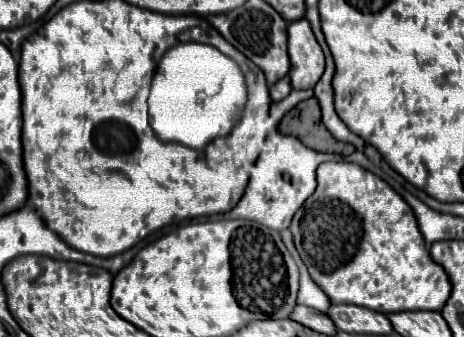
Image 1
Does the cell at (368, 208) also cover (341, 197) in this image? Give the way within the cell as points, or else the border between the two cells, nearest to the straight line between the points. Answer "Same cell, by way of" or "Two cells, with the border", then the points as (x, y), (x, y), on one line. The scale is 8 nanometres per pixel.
Same cell, by way of (353, 203)

